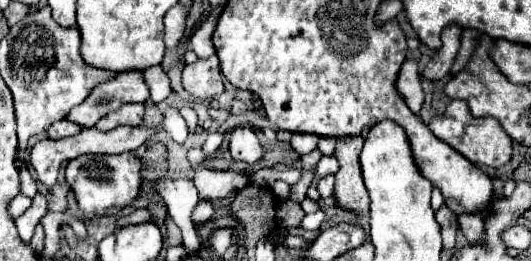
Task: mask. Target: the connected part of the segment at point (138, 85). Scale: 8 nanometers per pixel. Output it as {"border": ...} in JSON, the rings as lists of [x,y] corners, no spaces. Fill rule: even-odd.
{"border":[[[122,71],[116,77],[96,85],[96,89],[92,89],[80,105],[70,109],[66,119],[80,127],[94,127],[98,119],[114,109],[120,109],[124,103],[146,103],[148,97],[150,93],[142,71]]]}

